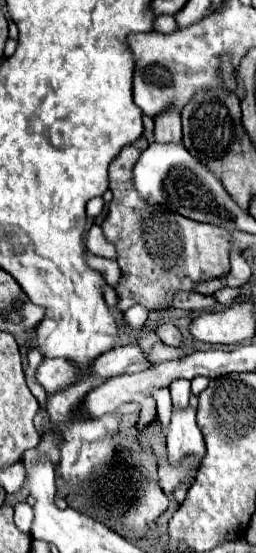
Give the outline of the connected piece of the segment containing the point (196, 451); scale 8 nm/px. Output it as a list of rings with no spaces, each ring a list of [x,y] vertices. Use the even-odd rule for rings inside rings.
[[[174,407],[172,409],[166,443],[168,443],[170,461],[178,461],[186,455],[196,455],[202,459],[206,449],[204,449],[202,433],[196,425],[196,409],[192,409],[192,407],[186,407],[186,409]]]

